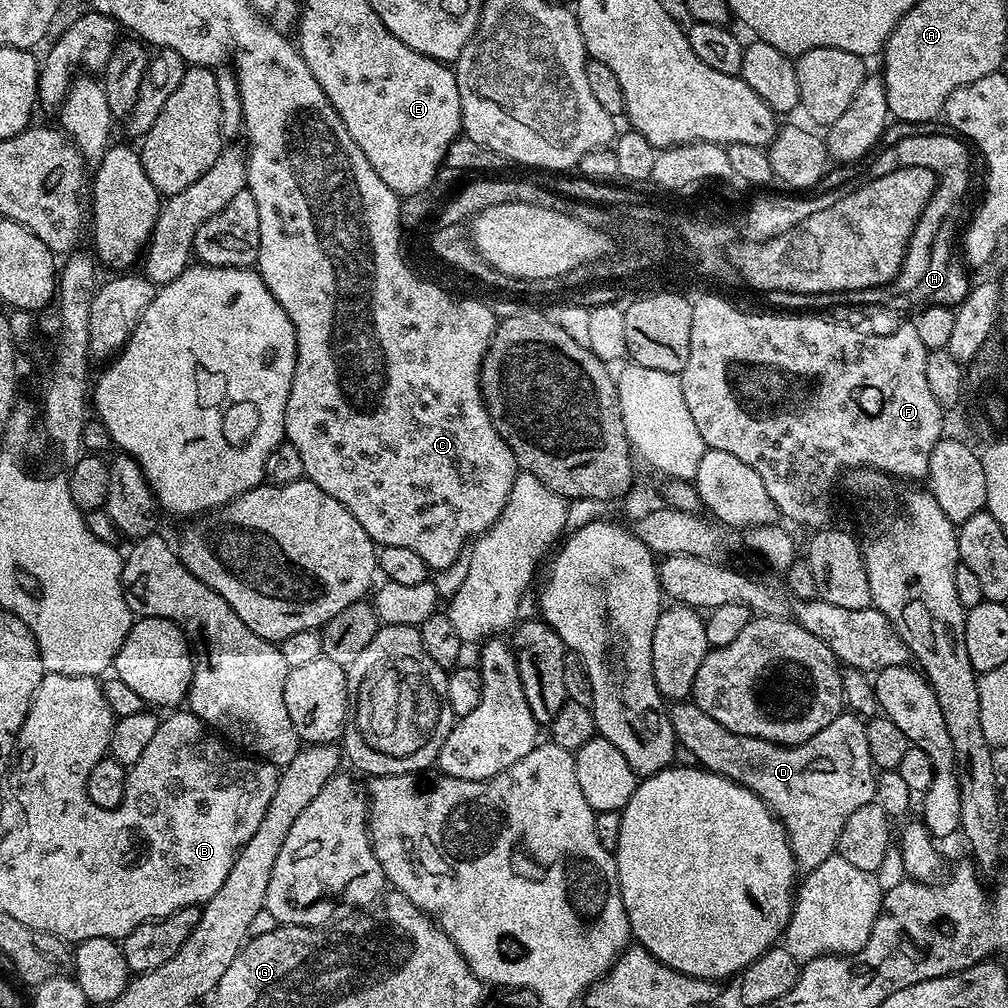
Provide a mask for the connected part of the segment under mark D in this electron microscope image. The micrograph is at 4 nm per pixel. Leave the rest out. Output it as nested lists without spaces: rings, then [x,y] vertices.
[[[691,702],[673,703],[667,714],[672,719],[677,745],[696,756],[699,767],[746,786],[746,790],[762,798],[786,830],[797,869],[805,873],[837,853],[838,834],[842,834],[846,818],[858,806],[875,801],[878,769],[870,758],[865,721],[859,715],[835,716],[830,726],[818,730],[814,738],[793,746],[734,734],[734,730],[726,730]]]

